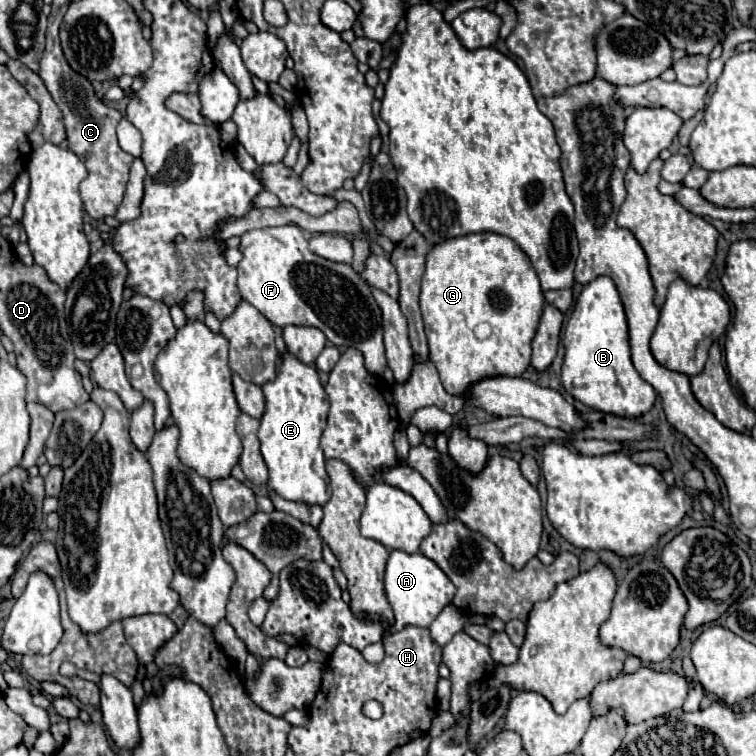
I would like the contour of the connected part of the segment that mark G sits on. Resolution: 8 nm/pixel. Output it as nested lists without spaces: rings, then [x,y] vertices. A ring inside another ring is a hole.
[[[493,232],[467,234],[437,244],[427,254],[427,268],[421,284],[421,312],[429,340],[429,360],[433,360],[443,388],[465,398],[473,384],[493,376],[519,378],[531,362],[531,340],[535,338],[541,310],[545,306],[539,278],[529,266],[521,248],[505,236]]]

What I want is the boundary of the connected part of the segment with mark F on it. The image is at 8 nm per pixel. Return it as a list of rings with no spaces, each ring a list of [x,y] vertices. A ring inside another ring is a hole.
[[[277,226],[269,230],[249,230],[241,236],[243,260],[239,262],[239,292],[273,326],[313,326],[319,328],[337,348],[355,348],[363,354],[365,368],[373,376],[383,376],[387,368],[383,348],[381,310],[365,280],[351,264],[331,262],[307,248],[307,238],[299,226]]]

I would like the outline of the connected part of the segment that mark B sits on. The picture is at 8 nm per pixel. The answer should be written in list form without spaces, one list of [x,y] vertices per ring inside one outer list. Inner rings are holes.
[[[597,278],[583,286],[573,314],[564,327],[563,388],[581,404],[623,418],[639,418],[655,404],[655,390],[631,364],[627,318],[611,278]]]

